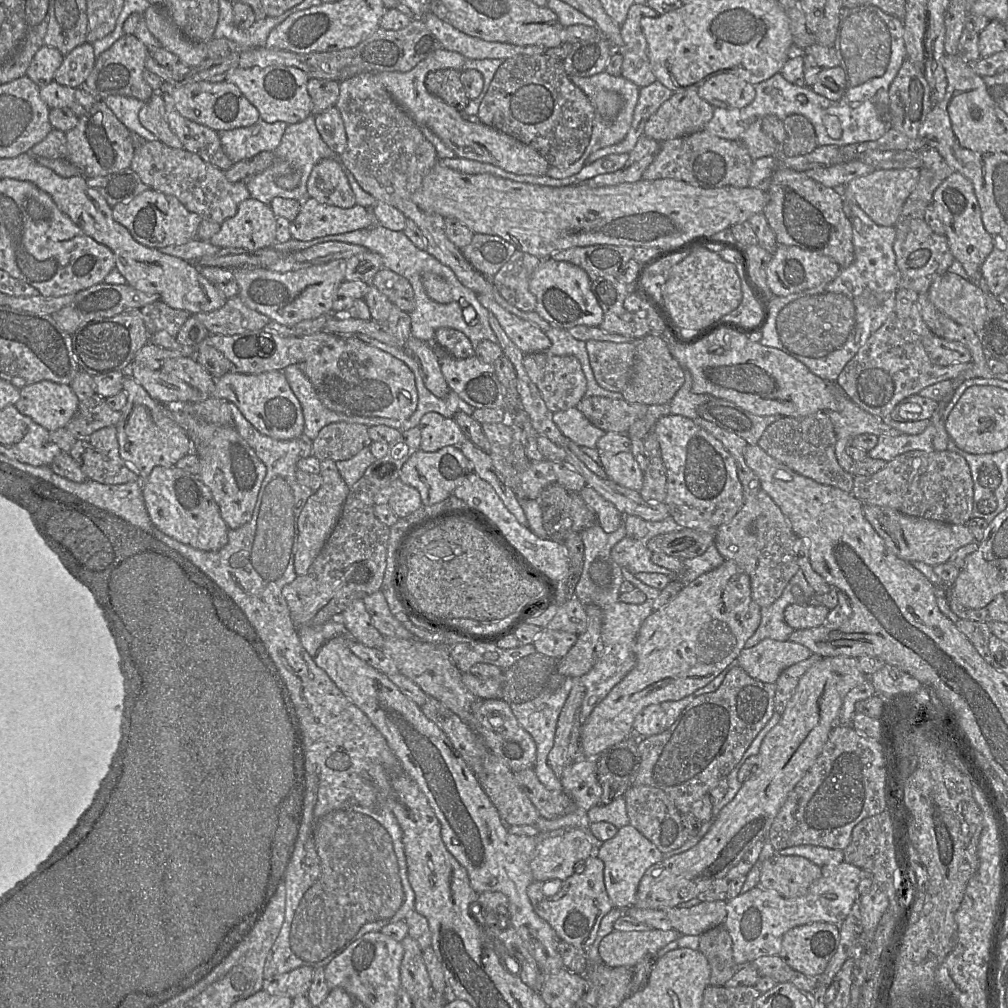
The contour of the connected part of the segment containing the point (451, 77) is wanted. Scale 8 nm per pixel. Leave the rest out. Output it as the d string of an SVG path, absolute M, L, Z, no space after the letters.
M440 69L432 71L428 73L425 85L432 95L459 111L463 111L470 102L459 70Z

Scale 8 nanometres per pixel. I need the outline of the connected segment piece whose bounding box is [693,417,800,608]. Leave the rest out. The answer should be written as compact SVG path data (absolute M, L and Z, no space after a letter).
M700 417L693 421L719 440L734 458L738 478L743 488L742 507L731 521L716 529L714 544L725 560L734 561L748 574L753 600L761 608L769 606L782 595L785 587L800 569L794 552L797 536L781 509L763 490L758 477L746 464L743 450L748 443L736 434L729 433Z

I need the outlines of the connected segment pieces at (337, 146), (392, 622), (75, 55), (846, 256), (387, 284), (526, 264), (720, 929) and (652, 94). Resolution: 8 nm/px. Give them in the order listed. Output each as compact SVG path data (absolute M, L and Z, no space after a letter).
M336 106L315 115L315 125L328 147L341 155L347 146L347 135L343 119Z
M381 590L367 595L363 598L363 602L374 627L384 637L415 638L391 613L387 600Z
M84 43L64 56L56 70L53 81L71 88L81 88L95 65L93 46Z
M780 166L773 174L768 194L769 200L763 213L775 233L778 245L797 246L825 255L841 269L853 262L852 224L843 211L844 197L834 188L814 181L804 172Z
M380 269L370 281L389 301L400 310L411 313L415 308L414 291L403 276L388 269Z
M516 250L495 274L492 283L511 305L525 312L535 311L537 299L529 290L529 281L541 261L536 256Z
M718 925L700 935L698 950L710 966L710 986L724 986L742 967L733 957L732 938L724 925Z
M658 80L646 87L640 88L632 124L625 138L617 144L601 148L590 154L585 161L585 165L590 165L609 154L629 154L637 144L640 136L644 134L644 127L648 119L673 94L673 91L665 87Z

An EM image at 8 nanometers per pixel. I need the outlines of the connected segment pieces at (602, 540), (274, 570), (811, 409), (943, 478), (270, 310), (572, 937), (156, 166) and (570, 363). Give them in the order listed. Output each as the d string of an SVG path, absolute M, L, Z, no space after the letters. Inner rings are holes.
M625 516L619 528L606 533L596 523L581 533L584 545L584 562L580 579L575 587L575 597L586 605L596 605L602 611L602 626L600 631L603 651L601 657L592 667L593 692L591 698L596 702L602 701L611 689L617 685L635 666L635 642L637 634L644 620L652 614L653 602L659 596L661 590L650 587L635 577L627 569L621 567L611 558L611 550L615 544L626 537ZM624 580L629 581L633 586L646 596L642 604L629 604L619 600L619 588Z
M359 332L349 335L391 354L404 362L413 372L418 402L416 410L409 418L395 420L382 417L346 416L334 412L321 402L300 364L291 364L282 371L301 406L304 419L302 436L291 440L277 440L266 436L246 420L234 403L229 402L234 427L266 467L265 477L261 483L251 519L237 529L229 529L227 543L216 551L204 551L181 543L153 525L154 532L159 534L162 541L207 575L244 613L265 645L285 683L299 722L299 739L305 757L305 792L298 835L284 874L285 919L279 935L267 955L264 979L290 972L301 966L310 966L314 969L325 968L333 958L366 933L381 932L381 929L389 924L387 919L397 912L404 900L397 861L400 864L402 879L408 879L403 832L393 814L395 797L388 773L382 764L382 753L391 749L384 736L369 718L343 694L305 650L283 596L284 586L290 584L298 576L294 569L297 519L307 499L316 492L297 482L296 464L300 459L312 455L313 439L317 437L324 426L330 423L345 421L363 424L367 427L386 425L402 433L417 427L422 416L427 412L436 412L445 418L453 418L457 412L464 412L471 416L475 410L452 390L444 398L433 395L423 382L416 360L404 347L389 346Z
M720 329L693 345L683 346L668 333L672 356L692 376L692 392L708 394L734 403L757 416L805 417L819 411L837 410L828 383L785 352L752 342L733 329Z
M948 449L933 452L911 450L896 456L872 475L854 476L852 495L863 506L890 507L910 516L947 524L966 524L972 512L973 481L967 462L959 454Z
M337 259L321 265L279 273L266 268L235 268L233 274L239 285L239 296L251 309L283 325L333 314L332 304L336 291L345 280L346 260Z
M593 853L586 859L583 872L562 880L556 894L546 895L545 882L551 881L533 881L527 887L534 911L551 925L560 940L587 950L596 939L601 920L614 907L604 884L604 862Z
M157 139L135 149L130 167L149 189L176 197L186 209L195 212L201 219L219 223L220 226L236 214L241 202L251 197L245 181L230 182L225 171L203 160L198 154L184 148L169 147Z
M535 352L525 354L523 365L529 378L539 389L547 408L552 413L576 407L585 396L587 381L576 357Z

